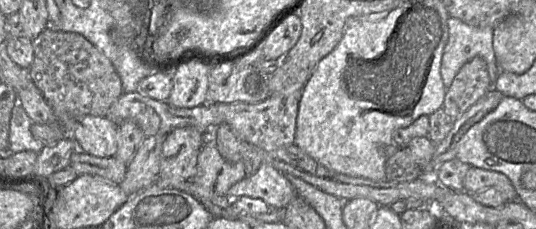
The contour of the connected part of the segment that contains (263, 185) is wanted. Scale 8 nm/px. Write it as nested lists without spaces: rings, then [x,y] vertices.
[[[262,163],[253,175],[234,184],[226,196],[230,199],[241,196],[259,198],[271,209],[284,209],[298,195],[283,173]]]

